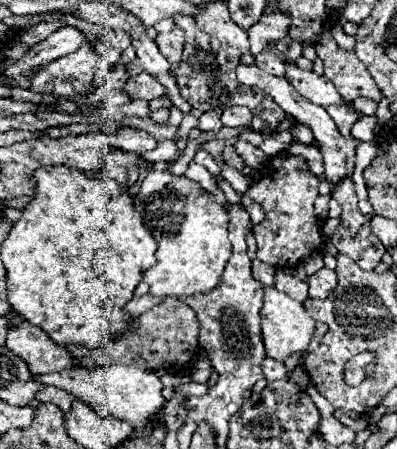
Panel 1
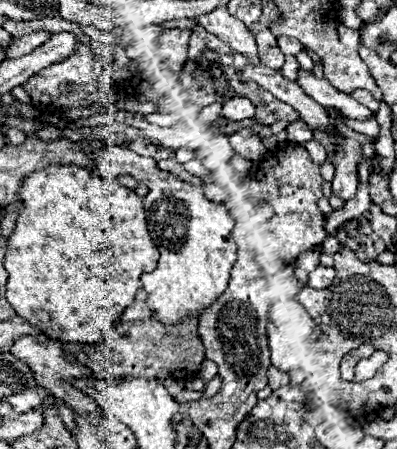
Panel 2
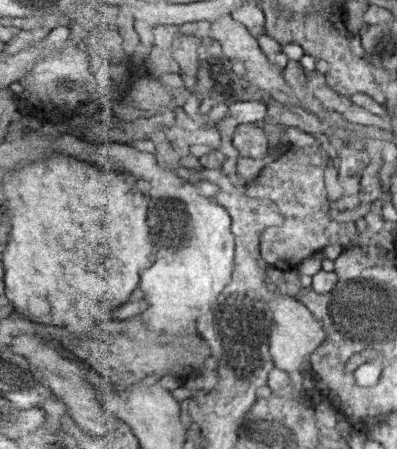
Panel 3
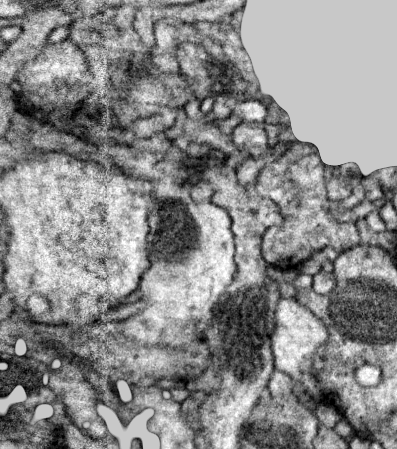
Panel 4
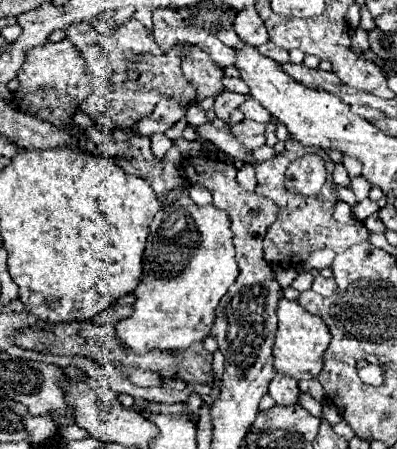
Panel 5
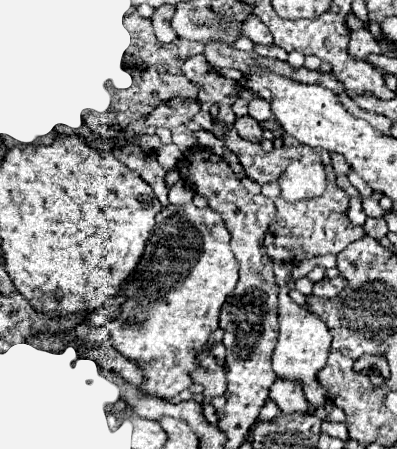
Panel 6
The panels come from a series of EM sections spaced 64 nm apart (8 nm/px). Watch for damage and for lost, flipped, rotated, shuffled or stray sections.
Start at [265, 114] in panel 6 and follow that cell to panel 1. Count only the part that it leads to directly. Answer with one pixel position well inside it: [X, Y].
[235, 116]

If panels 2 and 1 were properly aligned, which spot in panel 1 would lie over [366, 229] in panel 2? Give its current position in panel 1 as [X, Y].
[368, 233]

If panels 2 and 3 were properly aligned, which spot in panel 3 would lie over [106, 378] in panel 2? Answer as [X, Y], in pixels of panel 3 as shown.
[104, 374]

